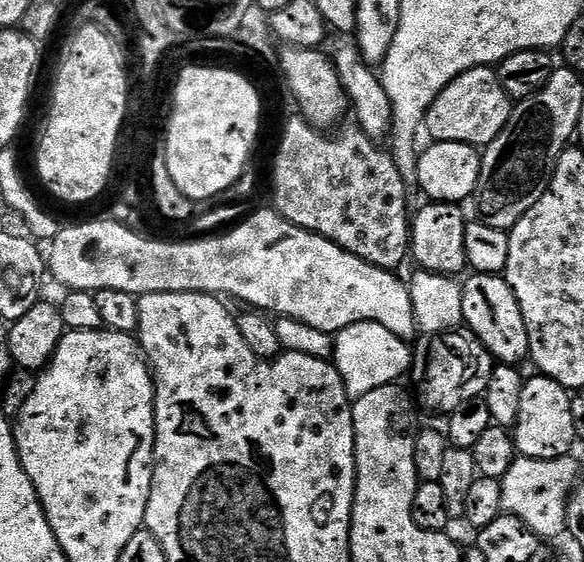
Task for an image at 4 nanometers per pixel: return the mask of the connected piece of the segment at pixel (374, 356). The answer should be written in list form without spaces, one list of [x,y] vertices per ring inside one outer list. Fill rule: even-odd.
[[[281,316],[276,321],[275,327],[285,350],[321,359],[332,357],[334,366],[341,373],[345,391],[352,401],[364,397],[364,393],[379,388],[380,385],[398,383],[401,375],[410,367],[410,345],[407,340],[396,337],[384,325],[377,325],[372,321],[358,322],[351,327],[345,327],[334,336],[329,332],[314,329],[298,319],[286,316]]]

